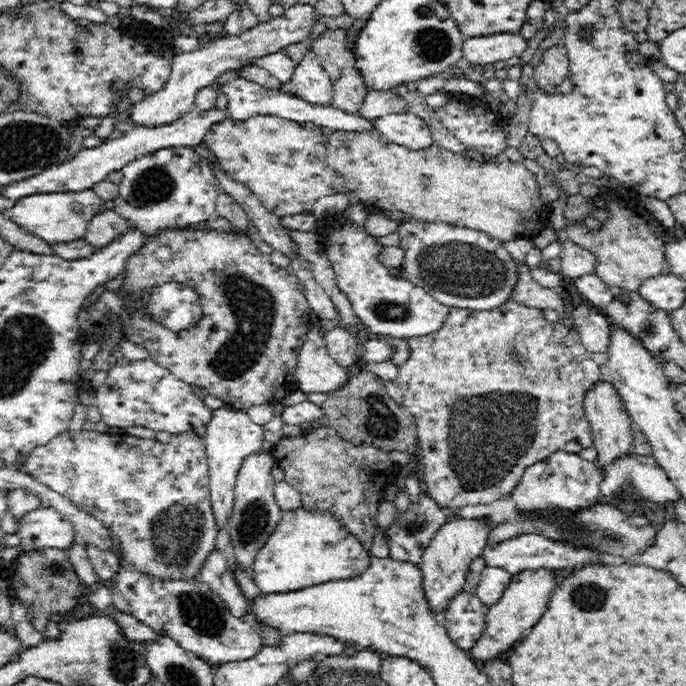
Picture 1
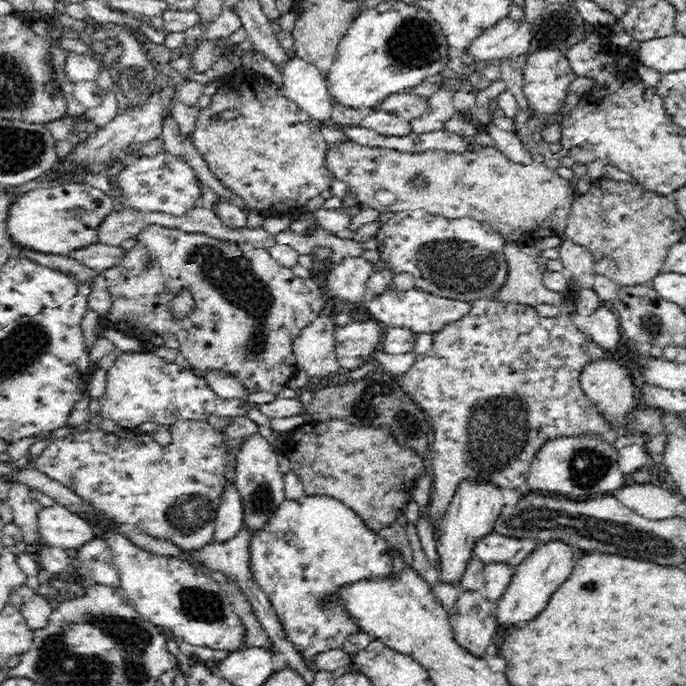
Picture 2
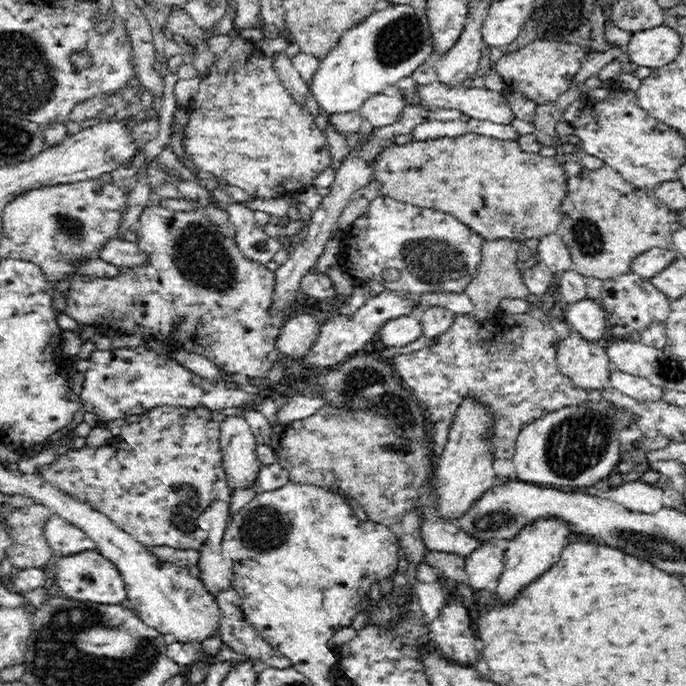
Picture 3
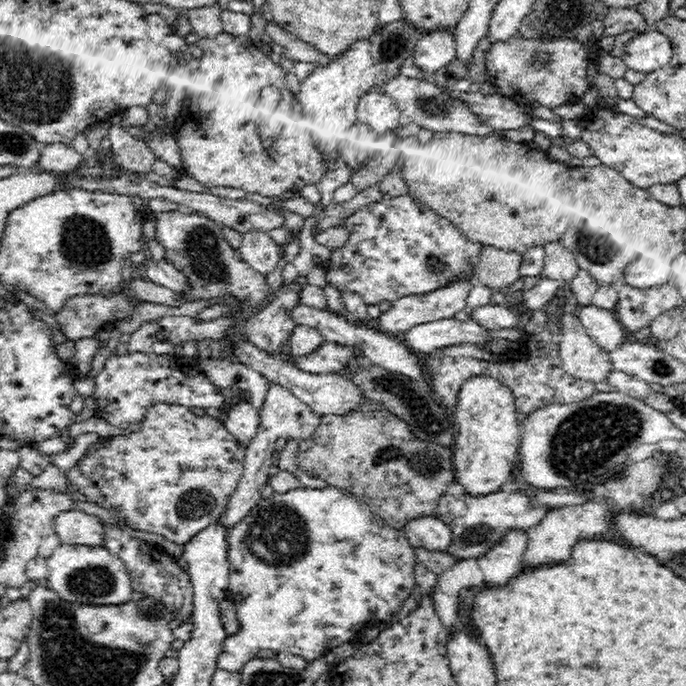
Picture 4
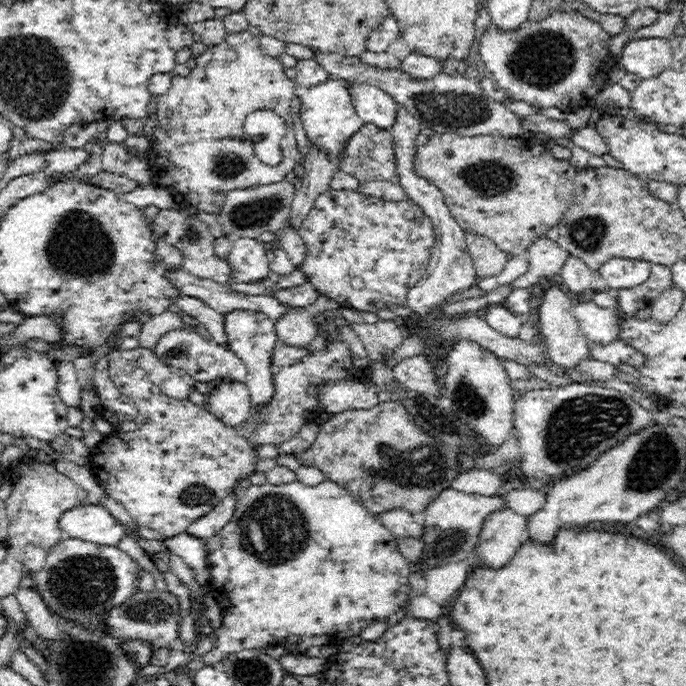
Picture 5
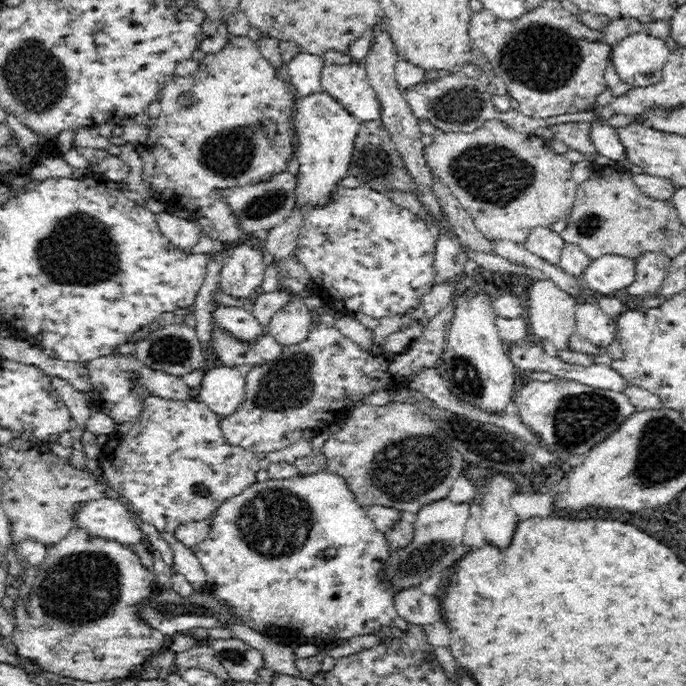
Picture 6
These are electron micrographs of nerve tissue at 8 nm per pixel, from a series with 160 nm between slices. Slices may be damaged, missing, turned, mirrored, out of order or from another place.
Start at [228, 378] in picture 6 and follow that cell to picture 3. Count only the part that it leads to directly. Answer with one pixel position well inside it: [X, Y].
[238, 443]

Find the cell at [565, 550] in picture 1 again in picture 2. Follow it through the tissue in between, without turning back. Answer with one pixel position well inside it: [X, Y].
[491, 548]

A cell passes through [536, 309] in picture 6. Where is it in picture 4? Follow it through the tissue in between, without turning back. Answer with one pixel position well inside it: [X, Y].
[582, 357]

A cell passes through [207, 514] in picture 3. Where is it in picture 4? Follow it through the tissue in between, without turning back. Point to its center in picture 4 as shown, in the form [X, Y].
[207, 553]

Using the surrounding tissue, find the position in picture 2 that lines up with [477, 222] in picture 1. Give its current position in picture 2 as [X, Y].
[484, 219]

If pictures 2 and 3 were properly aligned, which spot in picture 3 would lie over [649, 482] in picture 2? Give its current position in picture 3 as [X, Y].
[635, 479]

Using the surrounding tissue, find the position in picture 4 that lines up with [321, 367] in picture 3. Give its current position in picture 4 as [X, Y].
[334, 375]

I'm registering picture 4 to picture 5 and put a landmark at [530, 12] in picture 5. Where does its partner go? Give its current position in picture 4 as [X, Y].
[524, 10]

